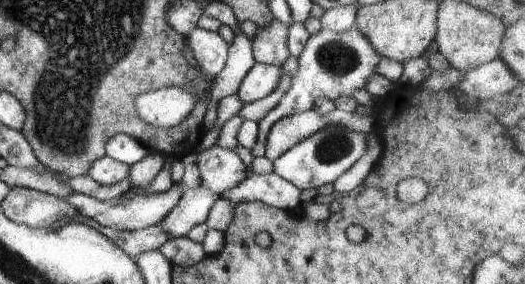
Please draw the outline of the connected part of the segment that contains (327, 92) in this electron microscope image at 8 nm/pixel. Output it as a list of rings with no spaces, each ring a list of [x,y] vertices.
[[[354,25],[347,31],[333,33],[321,28],[317,33],[312,33],[305,42],[303,51],[297,56],[297,71],[290,79],[290,86],[279,103],[261,121],[258,121],[256,141],[250,149],[253,157],[263,156],[265,140],[271,125],[282,117],[295,115],[309,110],[315,99],[327,97],[334,100],[341,95],[349,95],[355,89],[361,89],[365,85],[365,79],[375,71],[375,65],[380,56],[369,45],[367,38]]]

